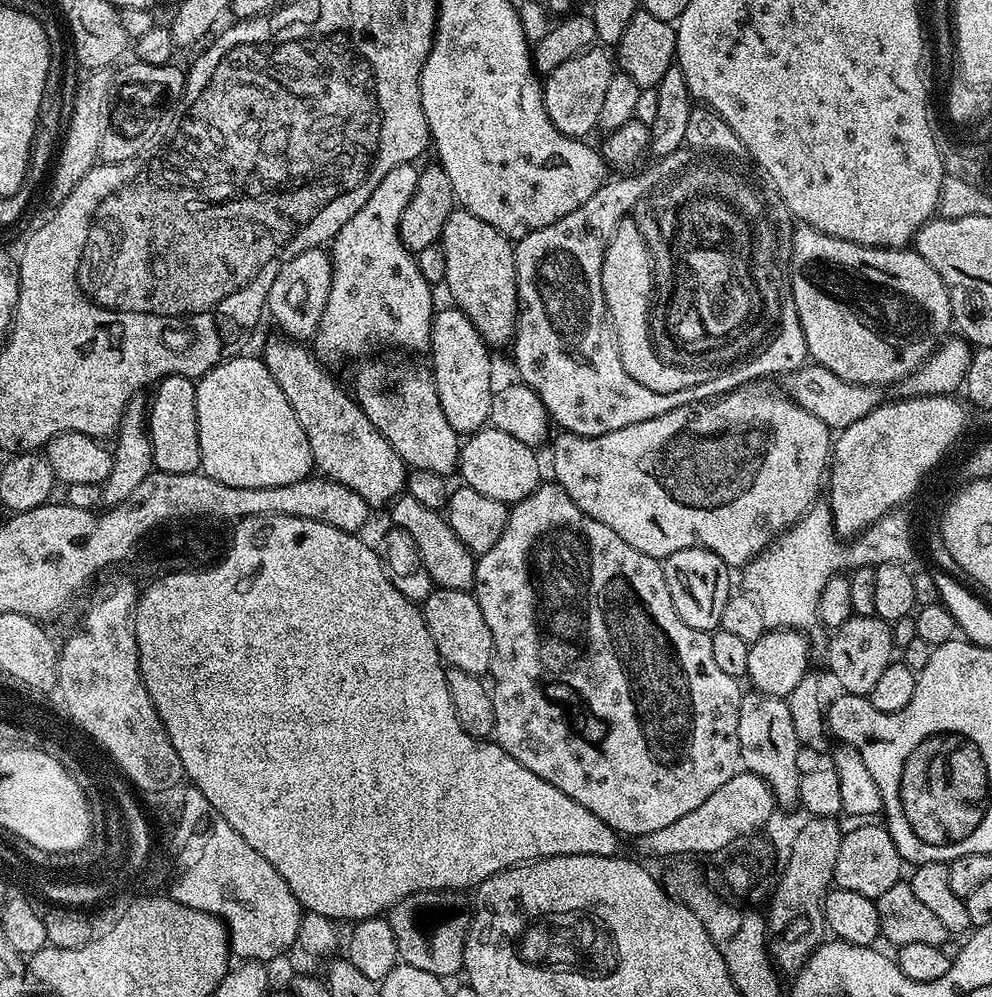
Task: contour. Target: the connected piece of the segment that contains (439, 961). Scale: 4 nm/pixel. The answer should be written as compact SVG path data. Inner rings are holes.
M460 890L416 892L392 907L386 919L390 930L394 930L398 957L403 963L441 978L449 978L463 969L466 938L472 925L470 900L464 896L467 895Z

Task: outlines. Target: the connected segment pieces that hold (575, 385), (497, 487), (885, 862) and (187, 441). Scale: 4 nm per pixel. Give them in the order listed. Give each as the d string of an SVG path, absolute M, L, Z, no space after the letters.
M687 147L679 148L674 150L674 154L666 154L665 156L653 159L651 162L652 165L649 168L641 167L638 171L635 171L633 174L620 174L617 180L612 180L613 178L605 179L603 186L598 190L594 190L594 194L590 194L590 198L586 198L586 202L582 202L582 206L578 206L578 210L570 210L570 214L566 214L566 218L558 218L550 226L542 226L542 230L534 230L530 234L526 234L522 237L521 240L515 241L514 247L516 250L516 266L522 266L524 268L538 268L542 270L542 276L540 278L552 278L550 282L560 282L560 290L554 292L554 288L548 288L548 312L554 320L554 326L556 330L560 332L558 336L564 340L564 352L546 352L542 358L536 358L536 364L528 364L528 352L510 352L511 359L516 363L516 372L519 379L525 384L530 390L534 390L534 394L538 394L538 398L542 402L542 406L548 412L549 421L553 425L557 424L557 429L563 430L565 432L572 432L575 436L601 436L602 434L610 434L614 430L622 430L626 426L634 426L638 422L650 422L654 418L662 418L662 414L670 414L670 410L678 410L678 406L686 406L687 404L699 404L701 402L711 401L713 398L718 396L725 396L725 394L730 391L731 388L743 388L745 384L751 384L753 382L759 381L761 378L768 378L764 376L784 376L787 377L789 374L798 371L800 368L803 368L806 361L809 359L808 347L806 346L806 334L802 334L802 322L799 324L792 324L792 320L799 320L798 318L798 306L794 306L793 303L787 303L785 305L785 333L781 340L777 340L775 344L769 348L768 354L762 356L757 363L753 365L748 365L748 367L740 368L740 371L731 372L729 376L723 376L718 381L713 381L711 386L708 384L704 385L702 390L697 391L692 389L692 391L680 392L680 395L672 396L658 396L652 395L648 392L648 389L641 388L639 384L632 383L632 380L629 380L628 376L624 375L624 370L620 367L619 357L616 356L616 339L614 339L614 328L612 324L608 321L608 307L606 306L606 298L602 294L602 262L604 261L604 251L608 245L608 240L614 234L614 230L618 226L618 222L622 222L631 212L632 207L635 206L639 200L644 200L648 195L651 194L655 188L660 188L664 183L667 185L669 181L673 179L681 170L683 170L687 164L690 157L690 152Z
M485 426L471 433L460 445L460 463L458 476L469 488L478 490L478 494L486 494L486 498L494 498L509 506L526 498L532 491L540 487L540 464L536 461L537 449L526 442L518 442L510 434L491 426Z
M863 822L856 830L843 833L838 846L838 862L834 862L832 879L836 888L854 890L871 900L878 899L890 886L901 883L900 871L906 868L906 862L898 854L898 848L890 838L883 823Z
M165 376L155 385L148 408L148 437L152 443L152 462L161 472L186 474L200 468L196 386L187 376Z

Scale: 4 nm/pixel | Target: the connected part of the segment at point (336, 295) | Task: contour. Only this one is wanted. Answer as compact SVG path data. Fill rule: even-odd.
M415 163L394 166L394 170L390 170L390 174L382 178L382 182L378 182L366 206L362 206L362 210L358 210L358 214L354 214L354 218L350 218L350 222L346 222L346 226L342 226L342 230L338 230L336 237L330 241L330 294L326 298L326 308L314 337L315 351L325 361L344 360L347 356L363 357L373 351L371 348L375 344L393 344L396 348L409 348L412 352L420 352L423 348L425 351L431 345L434 288L426 282L426 278L422 278L416 257L408 251L398 230L402 210L406 210L414 194L414 186L418 186L419 173L420 168Z

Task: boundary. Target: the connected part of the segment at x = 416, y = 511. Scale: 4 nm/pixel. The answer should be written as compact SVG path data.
M401 494L391 501L391 508L391 523L397 528L406 530L406 534L414 538L418 546L418 554L422 554L422 566L426 566L433 585L465 590L475 585L477 557L460 541L458 534L454 534L454 530L440 512L422 506L422 502L417 502L414 497L407 494Z

